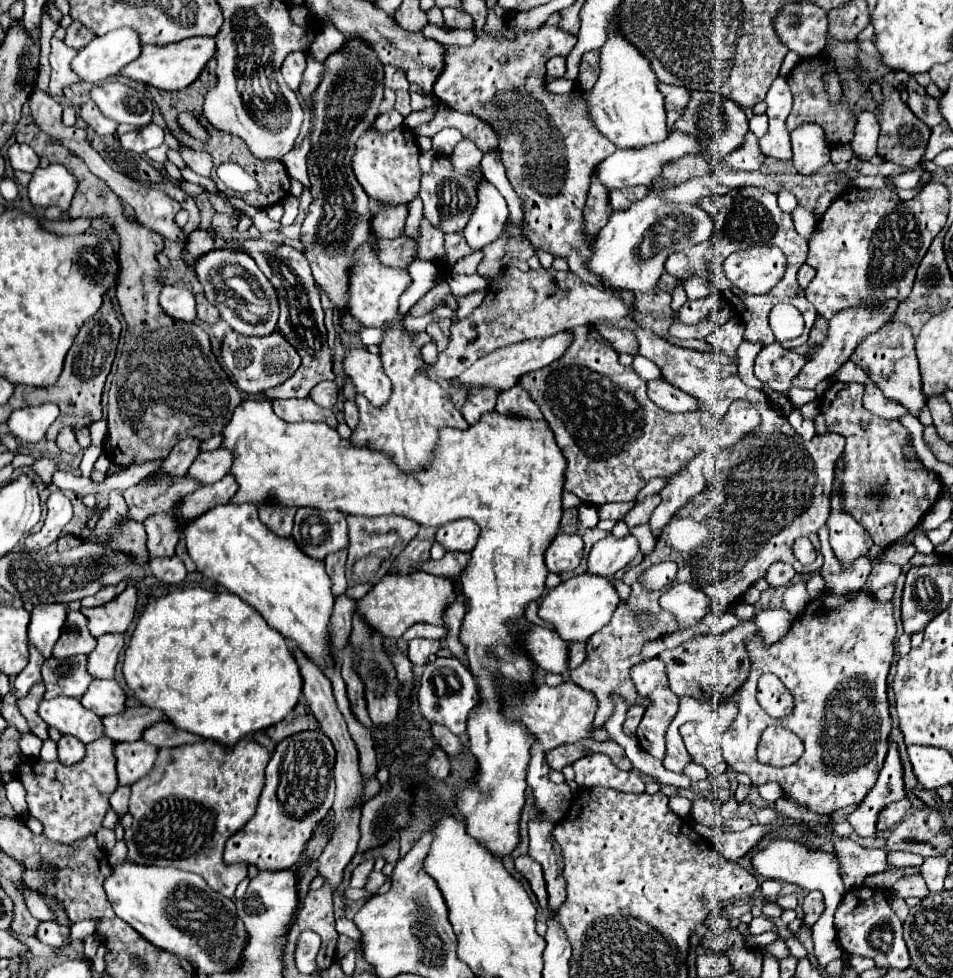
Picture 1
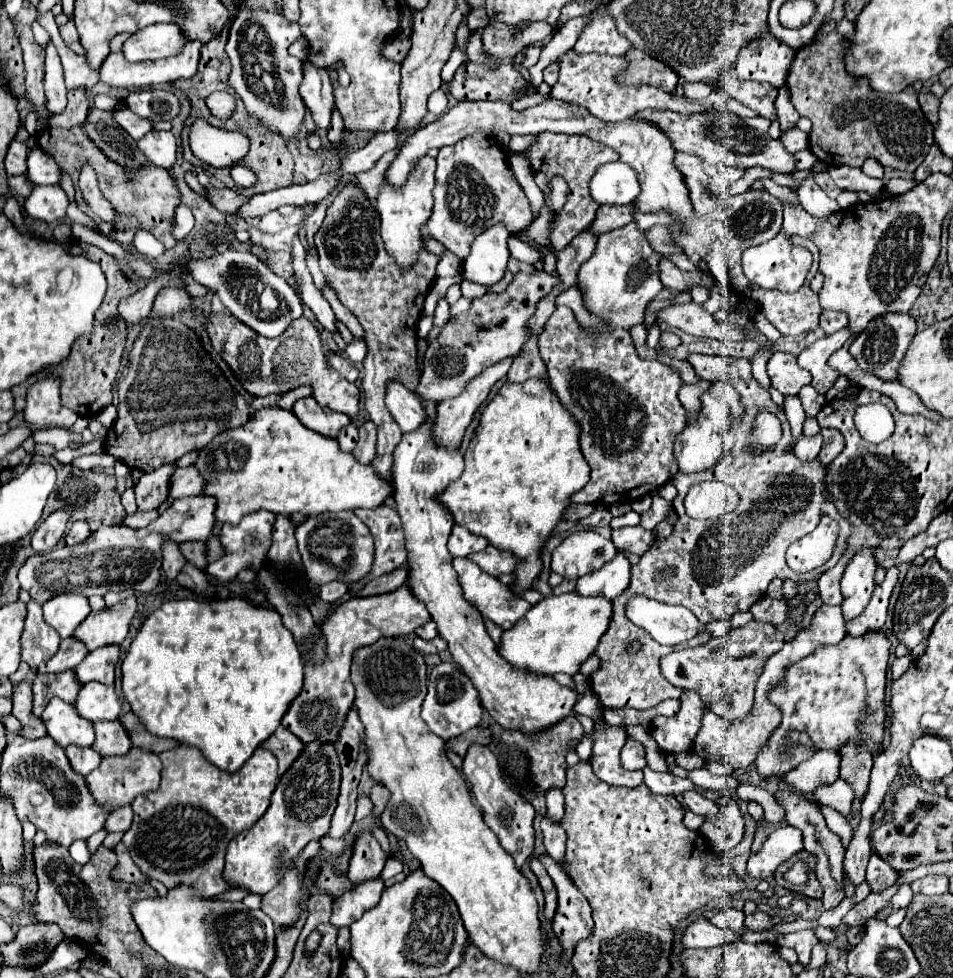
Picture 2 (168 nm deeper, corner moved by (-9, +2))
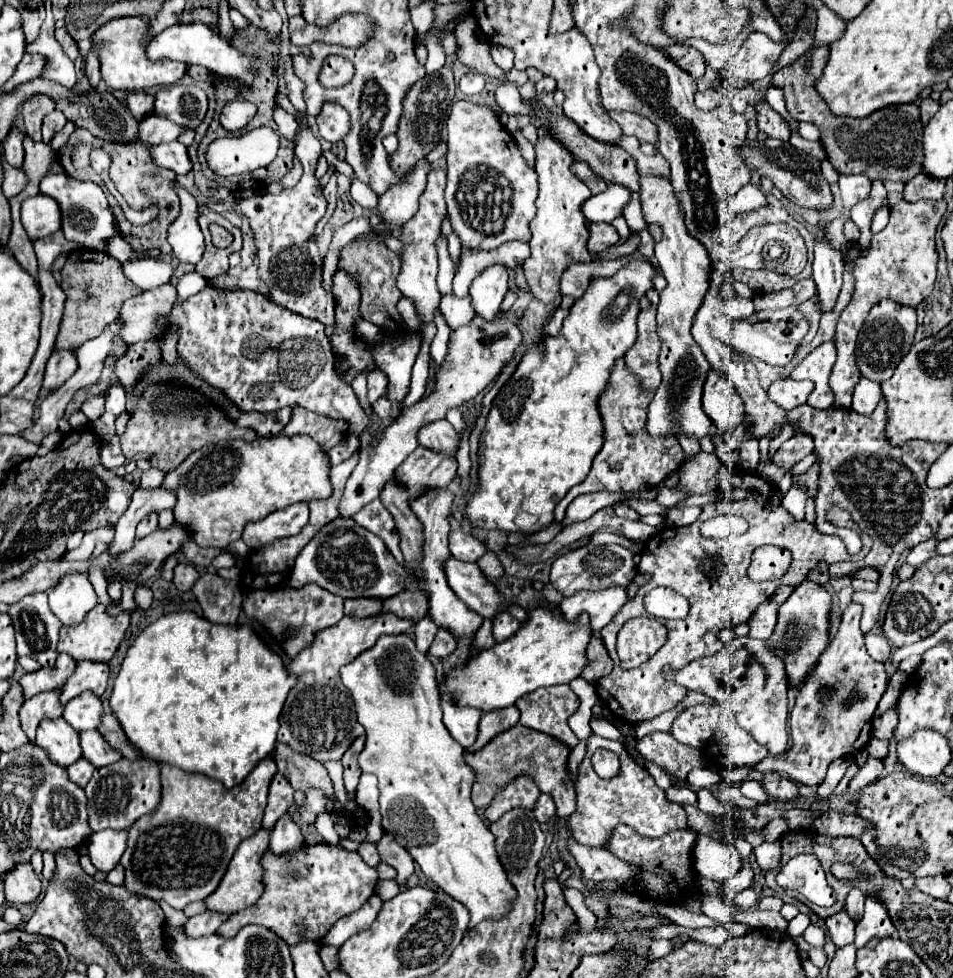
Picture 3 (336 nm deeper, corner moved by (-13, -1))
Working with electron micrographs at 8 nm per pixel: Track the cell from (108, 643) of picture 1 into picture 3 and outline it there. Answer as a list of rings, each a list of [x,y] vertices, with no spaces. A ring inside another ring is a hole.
[[[81,661],[81,663],[77,663],[73,677],[63,685],[59,701],[65,705],[73,697],[81,695],[83,691],[91,691],[101,697],[103,691],[107,689],[107,679],[109,679],[109,665],[107,663]]]

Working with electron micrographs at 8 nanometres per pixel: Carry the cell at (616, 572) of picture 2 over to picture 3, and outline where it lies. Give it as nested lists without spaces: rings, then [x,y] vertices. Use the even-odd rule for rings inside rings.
[[[615,587],[605,593],[577,593],[561,601],[559,609],[563,611],[565,621],[577,621],[579,615],[587,613],[591,621],[591,633],[599,633],[615,613],[627,603],[627,589]]]

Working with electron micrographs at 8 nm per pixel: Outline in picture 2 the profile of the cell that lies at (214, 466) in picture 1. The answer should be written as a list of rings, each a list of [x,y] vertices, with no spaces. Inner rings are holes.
[[[195,464],[187,468],[177,468],[171,476],[171,498],[185,498],[185,496],[197,496],[203,494],[207,486],[207,480],[201,476]]]

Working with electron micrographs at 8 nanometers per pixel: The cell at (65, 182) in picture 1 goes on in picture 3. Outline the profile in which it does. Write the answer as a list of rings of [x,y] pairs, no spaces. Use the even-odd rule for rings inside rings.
[[[41,193],[25,199],[21,205],[21,223],[31,241],[47,237],[59,231],[59,205]]]

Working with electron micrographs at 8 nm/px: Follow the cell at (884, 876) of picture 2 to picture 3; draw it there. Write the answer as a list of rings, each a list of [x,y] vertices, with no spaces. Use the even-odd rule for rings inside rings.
[[[867,897],[865,901],[865,915],[863,921],[859,921],[855,933],[855,947],[861,949],[865,947],[871,939],[885,939],[891,937],[891,933],[895,931],[891,919],[887,917],[887,909],[883,909],[881,901],[875,901],[875,897]]]

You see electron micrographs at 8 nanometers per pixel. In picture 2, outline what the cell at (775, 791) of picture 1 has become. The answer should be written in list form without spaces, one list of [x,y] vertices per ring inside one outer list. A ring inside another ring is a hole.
[[[817,752],[791,772],[779,776],[779,780],[791,790],[811,794],[817,786],[833,784],[839,778],[839,762],[839,754],[835,752]]]

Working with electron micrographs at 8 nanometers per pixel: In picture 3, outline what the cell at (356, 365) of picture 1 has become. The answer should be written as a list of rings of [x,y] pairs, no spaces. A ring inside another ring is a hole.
[[[441,419],[425,425],[419,431],[419,445],[443,453],[447,457],[455,457],[459,451],[459,435],[447,419]]]

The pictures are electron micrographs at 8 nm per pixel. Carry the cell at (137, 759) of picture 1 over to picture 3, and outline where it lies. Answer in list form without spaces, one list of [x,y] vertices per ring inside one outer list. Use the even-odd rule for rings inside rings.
[[[119,759],[111,765],[95,769],[91,781],[85,787],[87,793],[87,811],[89,811],[89,827],[97,833],[101,829],[127,831],[141,815],[151,813],[161,797],[161,781],[159,781],[159,765],[143,759]]]

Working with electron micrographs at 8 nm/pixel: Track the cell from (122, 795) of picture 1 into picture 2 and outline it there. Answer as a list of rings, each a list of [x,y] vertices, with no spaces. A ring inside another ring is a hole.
[[[131,804],[119,806],[119,808],[115,808],[109,814],[109,818],[105,822],[105,830],[109,830],[109,832],[125,832],[131,826],[131,820],[133,820],[133,808],[131,808]]]

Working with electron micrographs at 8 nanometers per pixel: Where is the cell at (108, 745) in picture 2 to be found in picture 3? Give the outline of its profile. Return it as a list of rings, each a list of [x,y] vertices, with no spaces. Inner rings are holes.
[[[83,731],[81,733],[81,749],[83,749],[83,757],[95,765],[95,767],[103,767],[103,765],[111,765],[115,763],[119,757],[119,753],[115,749],[111,749],[99,731]]]

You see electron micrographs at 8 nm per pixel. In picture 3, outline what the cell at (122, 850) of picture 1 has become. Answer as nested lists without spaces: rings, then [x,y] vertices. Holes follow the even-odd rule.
[[[205,911],[201,915],[195,915],[187,921],[185,925],[185,933],[189,937],[201,937],[201,935],[209,935],[215,933],[215,929],[223,923],[223,919],[227,919],[229,915],[221,915],[221,913],[213,913],[213,911]]]

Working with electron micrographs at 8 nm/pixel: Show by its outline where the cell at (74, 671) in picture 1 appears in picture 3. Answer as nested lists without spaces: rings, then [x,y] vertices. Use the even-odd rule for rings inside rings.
[[[59,689],[51,693],[39,693],[31,697],[31,701],[25,701],[19,715],[21,715],[21,727],[29,741],[35,741],[35,731],[41,723],[41,719],[57,719],[63,713],[63,705],[59,705]]]

